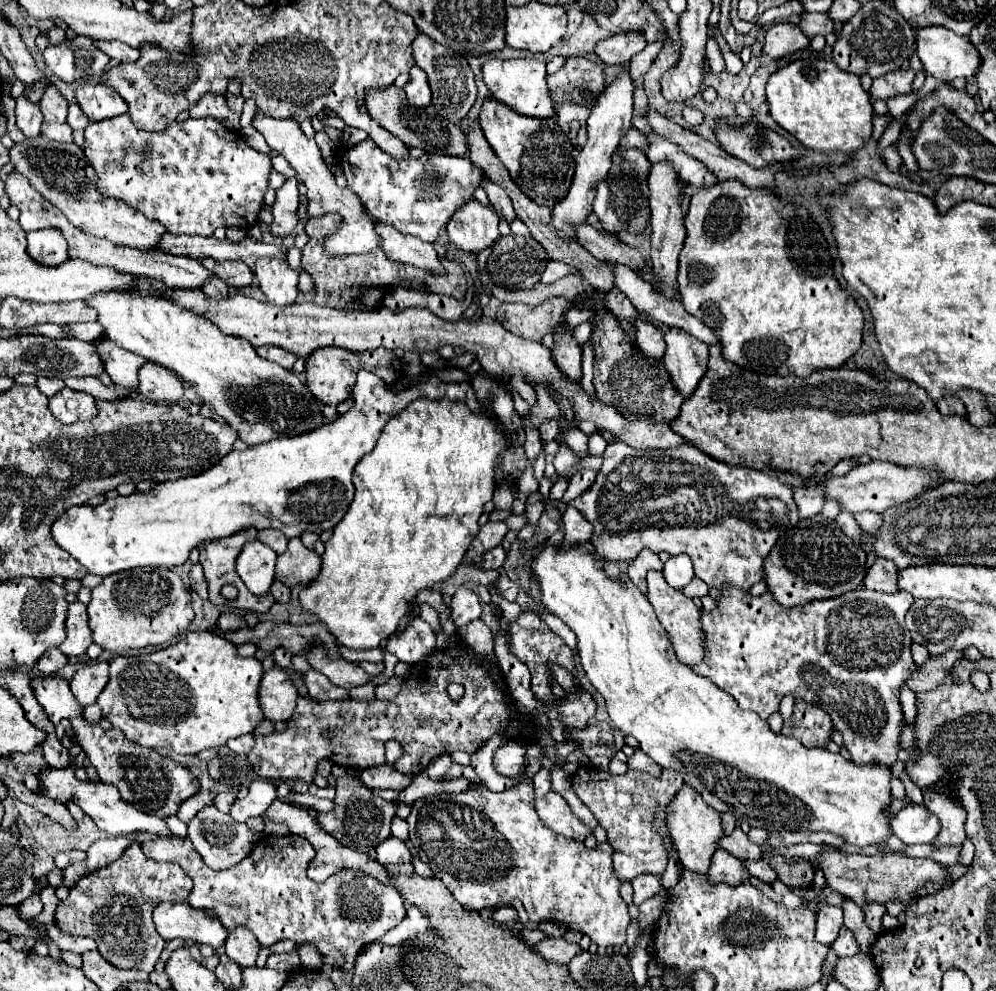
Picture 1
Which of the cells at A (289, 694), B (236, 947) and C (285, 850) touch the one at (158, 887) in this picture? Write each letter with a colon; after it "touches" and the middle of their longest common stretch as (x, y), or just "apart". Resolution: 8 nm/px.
A: apart
B: apart
C: touches (172, 863)

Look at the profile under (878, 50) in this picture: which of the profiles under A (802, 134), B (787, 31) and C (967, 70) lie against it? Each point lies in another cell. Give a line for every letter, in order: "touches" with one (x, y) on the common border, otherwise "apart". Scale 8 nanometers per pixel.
A: touches (843, 69)
B: apart
C: touches (914, 42)

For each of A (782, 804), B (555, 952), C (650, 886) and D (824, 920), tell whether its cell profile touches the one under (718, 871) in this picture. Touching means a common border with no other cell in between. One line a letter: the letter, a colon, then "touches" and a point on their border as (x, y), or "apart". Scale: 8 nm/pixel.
A: apart
B: apart
C: apart
D: apart

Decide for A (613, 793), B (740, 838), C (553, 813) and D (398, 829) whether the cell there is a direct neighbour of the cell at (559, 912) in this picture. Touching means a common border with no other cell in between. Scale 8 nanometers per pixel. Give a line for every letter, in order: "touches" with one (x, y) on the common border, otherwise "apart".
A: touches (612, 860)
B: apart
C: touches (551, 829)
D: touches (407, 828)

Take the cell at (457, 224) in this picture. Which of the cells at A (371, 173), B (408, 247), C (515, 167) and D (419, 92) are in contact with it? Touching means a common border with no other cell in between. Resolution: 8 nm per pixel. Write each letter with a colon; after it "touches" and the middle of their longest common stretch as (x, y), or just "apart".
A: touches (456, 210)
B: apart
C: apart
D: apart

